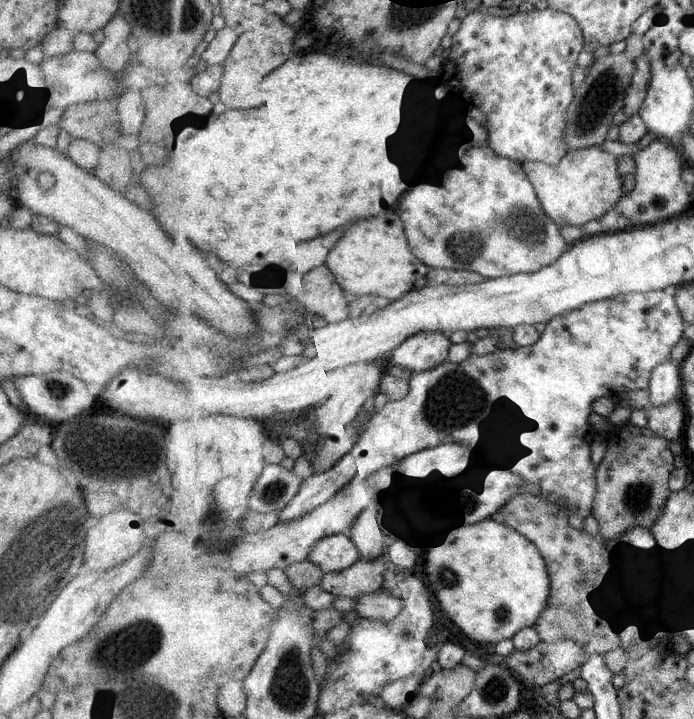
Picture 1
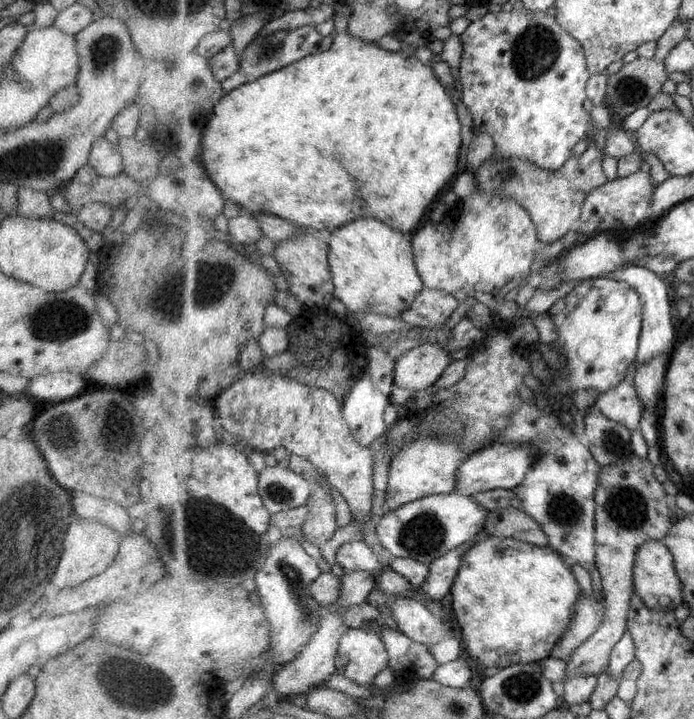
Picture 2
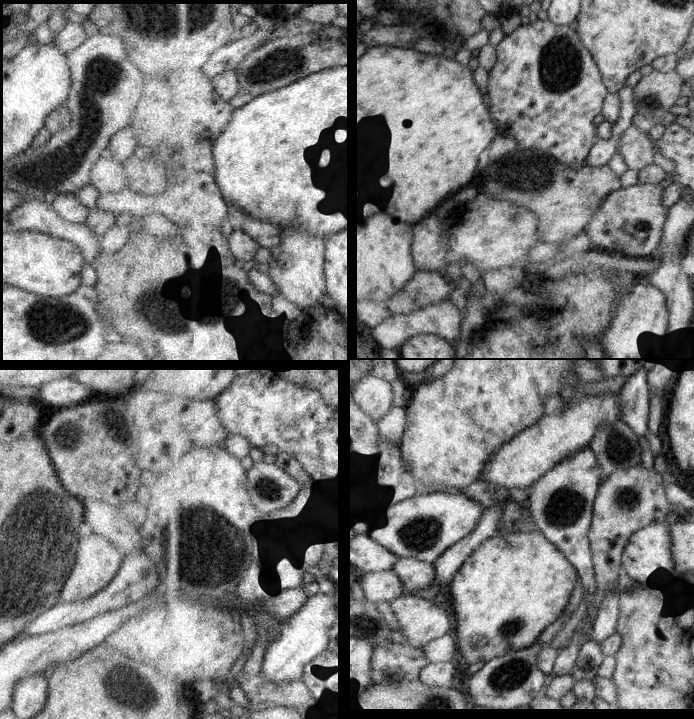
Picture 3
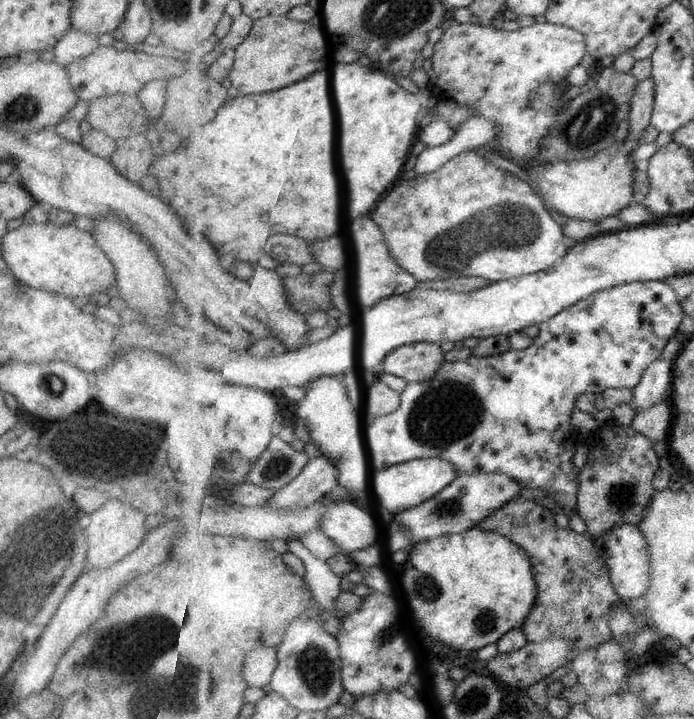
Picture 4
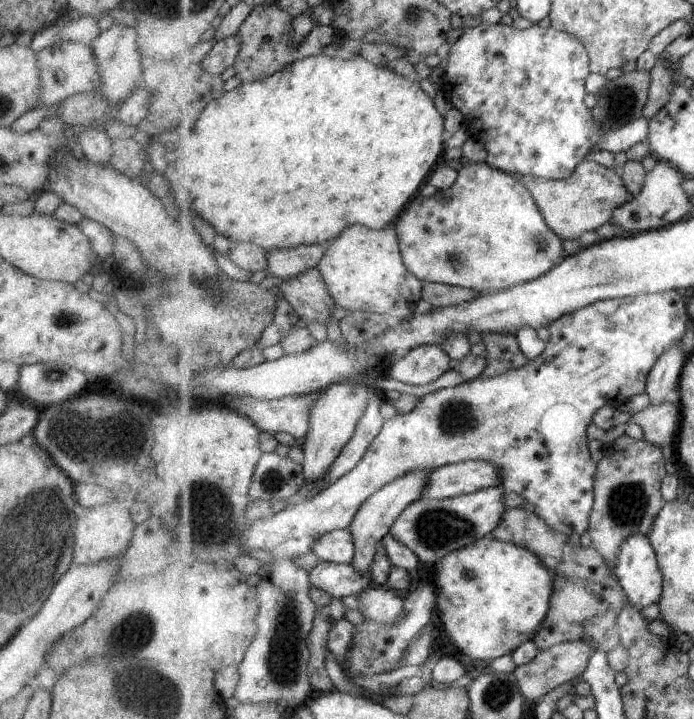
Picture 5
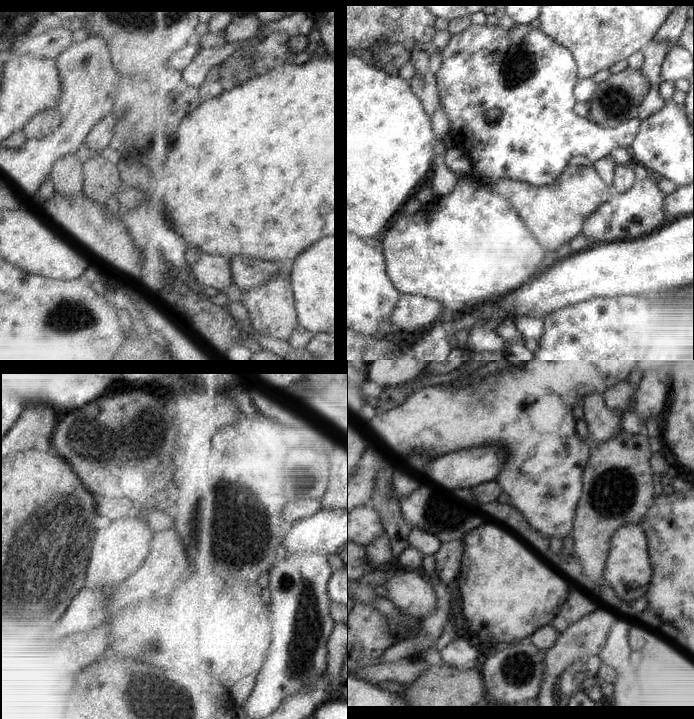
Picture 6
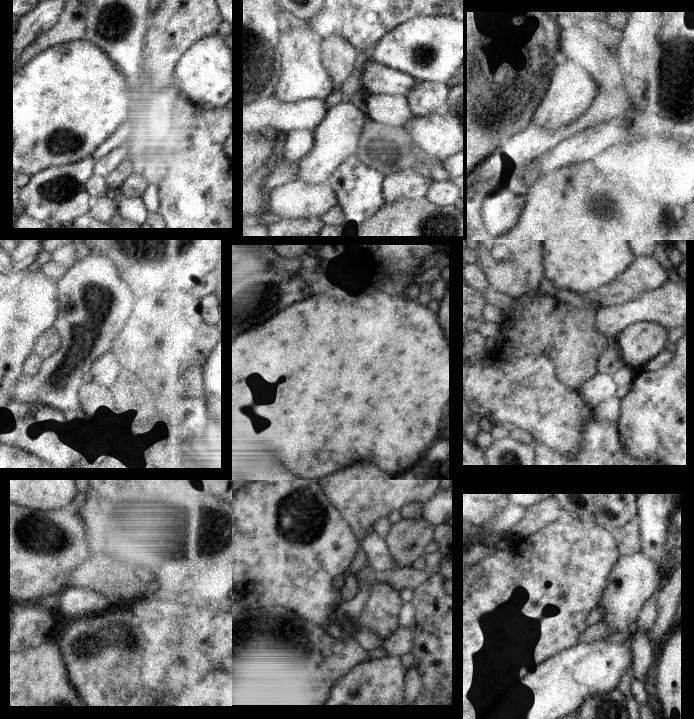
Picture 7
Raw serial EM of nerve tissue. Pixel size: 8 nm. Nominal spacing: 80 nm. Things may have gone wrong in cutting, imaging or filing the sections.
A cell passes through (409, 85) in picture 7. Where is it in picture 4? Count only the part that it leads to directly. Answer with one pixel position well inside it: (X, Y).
(353, 529)

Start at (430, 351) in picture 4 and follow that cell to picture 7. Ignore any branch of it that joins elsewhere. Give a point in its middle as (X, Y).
(641, 343)

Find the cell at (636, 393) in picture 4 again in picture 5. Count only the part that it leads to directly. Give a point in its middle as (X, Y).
(667, 376)

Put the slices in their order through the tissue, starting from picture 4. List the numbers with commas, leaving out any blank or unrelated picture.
4, 1, 5, 6, 2, 3, 7

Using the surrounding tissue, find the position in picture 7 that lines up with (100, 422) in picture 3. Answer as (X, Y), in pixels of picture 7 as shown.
(113, 635)

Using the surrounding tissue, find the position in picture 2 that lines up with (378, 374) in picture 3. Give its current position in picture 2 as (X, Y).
(376, 391)

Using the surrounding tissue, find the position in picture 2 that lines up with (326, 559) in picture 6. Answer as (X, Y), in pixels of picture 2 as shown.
(311, 560)

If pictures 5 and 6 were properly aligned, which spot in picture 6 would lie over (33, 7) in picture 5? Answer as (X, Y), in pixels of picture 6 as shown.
(7, 20)

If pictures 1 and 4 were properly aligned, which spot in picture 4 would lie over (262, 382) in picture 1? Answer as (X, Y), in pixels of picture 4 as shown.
(274, 355)

